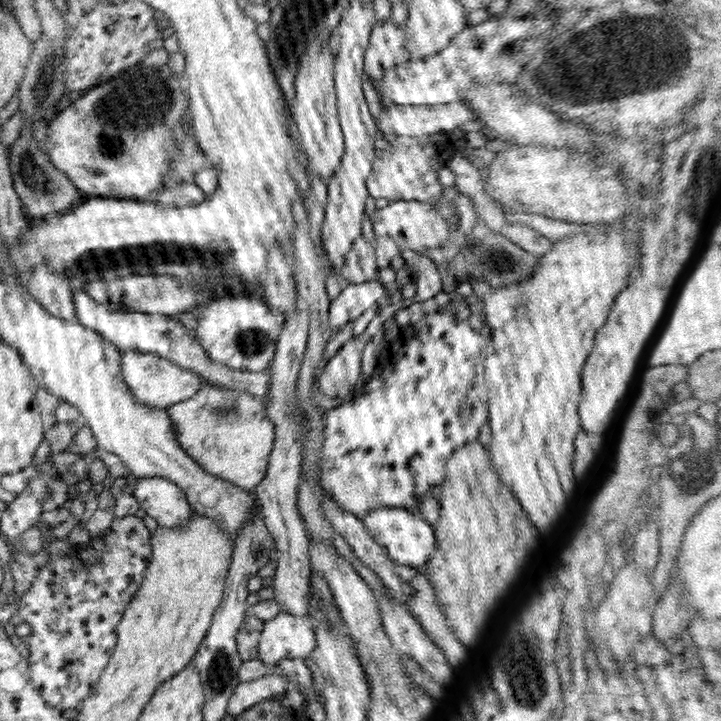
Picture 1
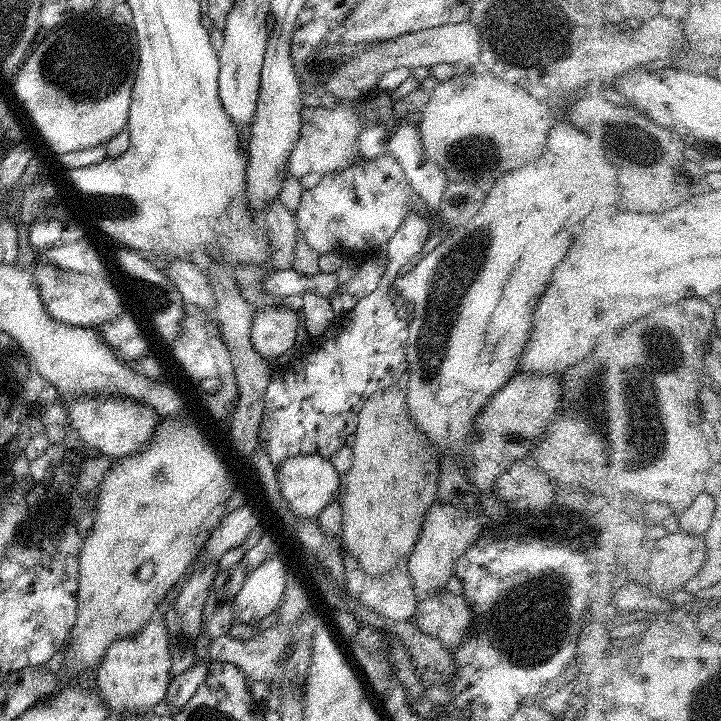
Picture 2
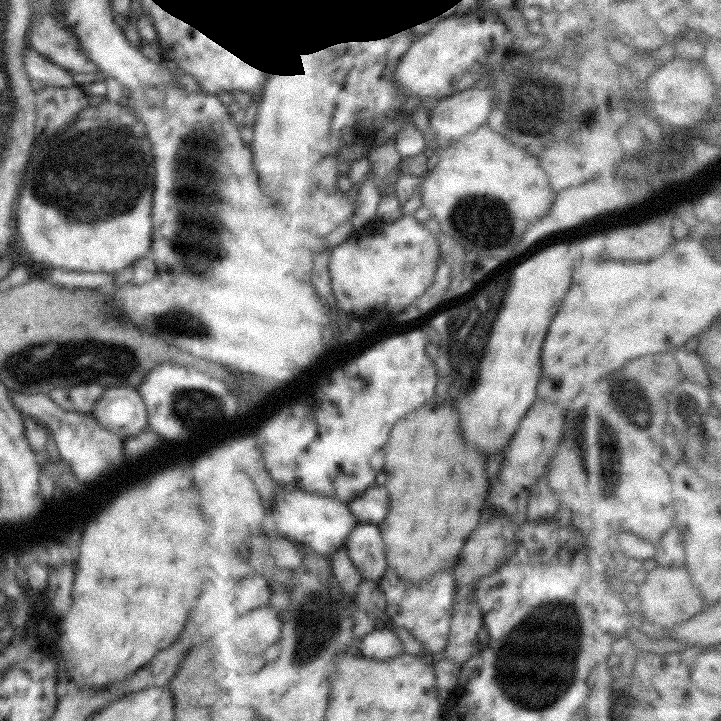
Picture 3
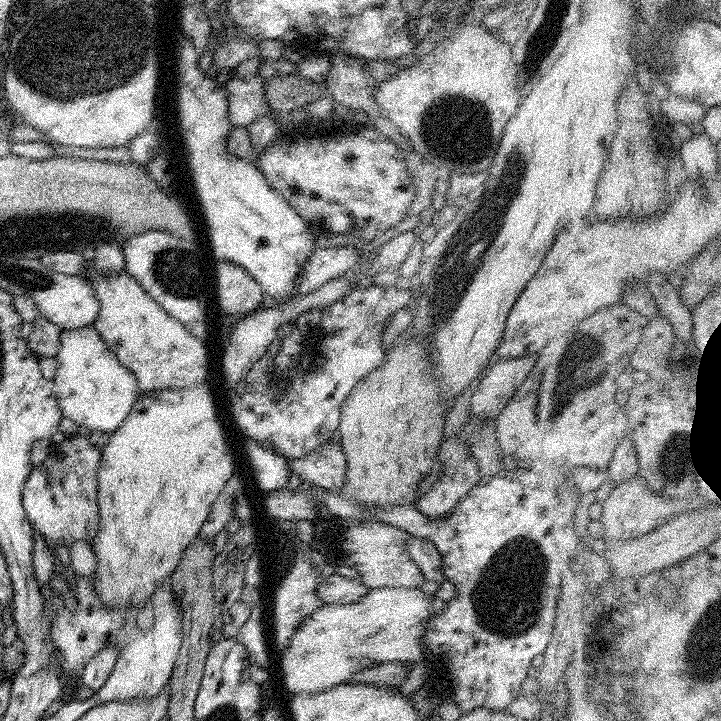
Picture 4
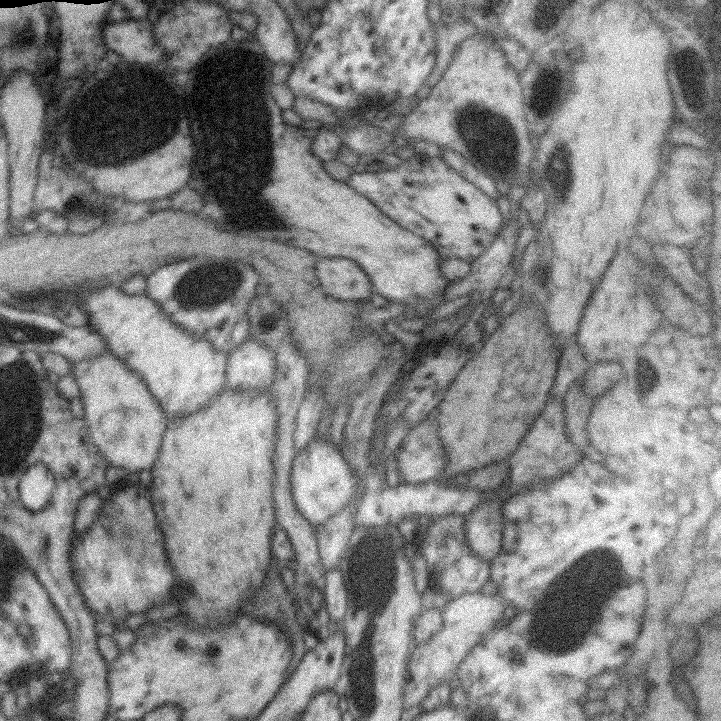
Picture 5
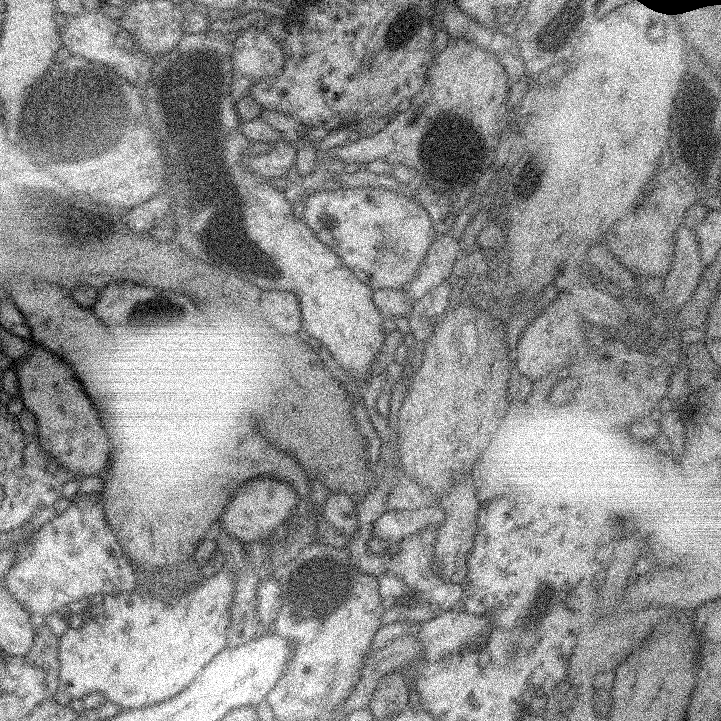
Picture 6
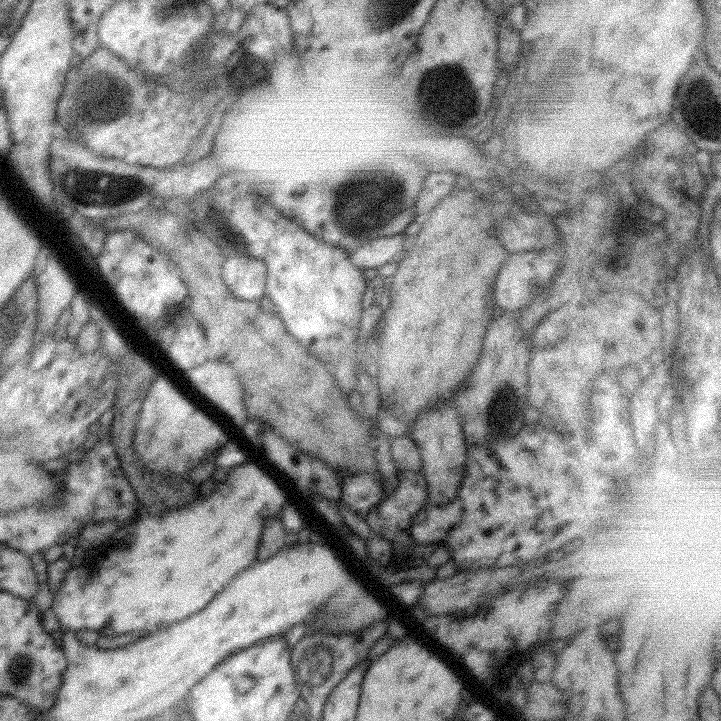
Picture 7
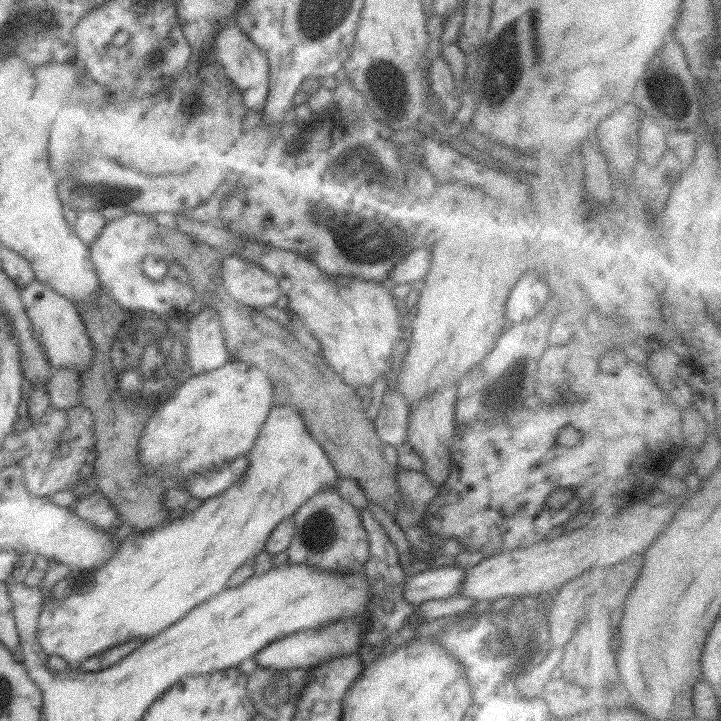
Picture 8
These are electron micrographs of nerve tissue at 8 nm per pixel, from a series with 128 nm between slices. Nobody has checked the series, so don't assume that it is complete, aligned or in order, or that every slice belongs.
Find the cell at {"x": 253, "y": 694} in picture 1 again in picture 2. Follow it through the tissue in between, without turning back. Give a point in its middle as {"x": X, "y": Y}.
{"x": 181, "y": 689}

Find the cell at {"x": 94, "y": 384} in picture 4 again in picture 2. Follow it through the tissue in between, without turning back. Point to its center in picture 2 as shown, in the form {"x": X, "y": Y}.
{"x": 111, "y": 423}

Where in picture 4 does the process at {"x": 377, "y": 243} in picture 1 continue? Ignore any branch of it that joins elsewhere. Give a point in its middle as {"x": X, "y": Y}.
{"x": 350, "y": 182}

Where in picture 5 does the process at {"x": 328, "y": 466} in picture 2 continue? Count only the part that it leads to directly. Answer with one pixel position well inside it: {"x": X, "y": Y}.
{"x": 320, "y": 480}

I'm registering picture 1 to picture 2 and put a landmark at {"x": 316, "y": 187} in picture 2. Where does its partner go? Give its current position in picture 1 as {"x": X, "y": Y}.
{"x": 387, "y": 203}

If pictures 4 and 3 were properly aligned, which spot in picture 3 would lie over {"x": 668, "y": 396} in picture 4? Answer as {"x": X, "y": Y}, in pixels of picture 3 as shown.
{"x": 712, "y": 463}

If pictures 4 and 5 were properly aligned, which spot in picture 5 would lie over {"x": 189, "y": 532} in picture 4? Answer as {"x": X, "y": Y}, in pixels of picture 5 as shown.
{"x": 263, "y": 583}

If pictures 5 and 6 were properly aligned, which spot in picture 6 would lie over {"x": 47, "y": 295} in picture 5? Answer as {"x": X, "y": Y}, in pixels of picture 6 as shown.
{"x": 1, "y": 301}

